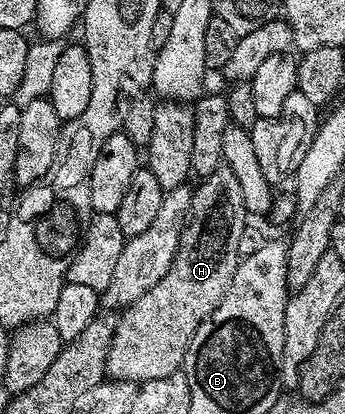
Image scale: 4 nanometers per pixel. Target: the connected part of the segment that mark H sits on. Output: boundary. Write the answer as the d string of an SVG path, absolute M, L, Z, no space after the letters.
M220 165L213 173L204 176L203 183L191 193L191 209L187 223L183 227L183 236L175 254L169 273L153 285L137 301L133 301L118 316L119 324L113 333L113 345L107 358L107 375L113 379L124 379L136 385L142 385L157 377L169 377L184 366L187 350L197 333L197 329L206 319L211 318L217 305L225 297L233 281L233 273L239 268L239 246L241 233L249 226L249 216L245 209L245 197L241 197L241 184L237 181L233 169Z

